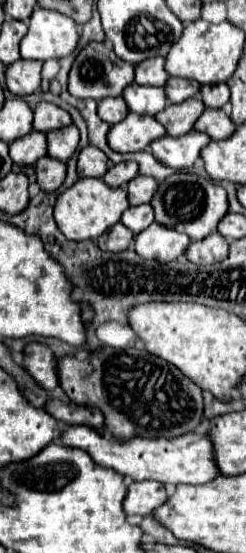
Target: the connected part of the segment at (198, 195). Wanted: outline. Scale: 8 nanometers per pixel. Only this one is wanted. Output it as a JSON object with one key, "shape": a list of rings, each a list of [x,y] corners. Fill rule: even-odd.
{"shape":[[[175,172],[163,182],[159,182],[159,188],[151,200],[151,206],[155,210],[155,222],[185,232],[191,240],[203,240],[209,234],[217,232],[219,222],[229,212],[227,192],[225,188],[213,184],[209,178],[201,178],[193,172]]]}

